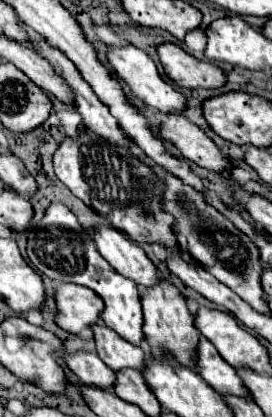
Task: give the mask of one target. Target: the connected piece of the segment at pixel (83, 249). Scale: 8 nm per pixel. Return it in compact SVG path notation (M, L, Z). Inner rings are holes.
M52 203L46 209L44 219L26 231L26 237L28 237L28 261L34 269L54 279L56 283L78 283L96 291L106 305L102 313L104 323L110 329L114 329L120 337L124 337L128 343L144 347L142 303L134 281L122 277L120 273L116 273L114 267L110 267L110 263L104 261L90 233L78 223L76 215L66 205Z

